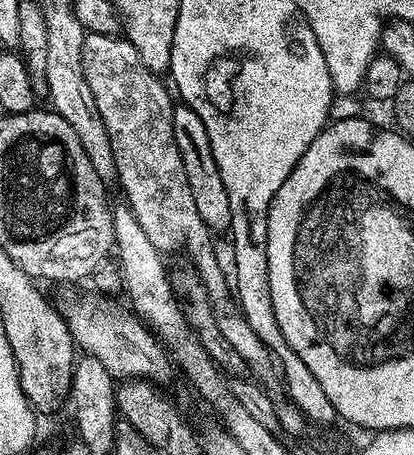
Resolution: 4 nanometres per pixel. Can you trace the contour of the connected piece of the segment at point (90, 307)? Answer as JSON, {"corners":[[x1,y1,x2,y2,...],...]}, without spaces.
{"corners":[[98,293,79,295,68,307,65,318,71,336,86,354,97,358,114,377,142,377,152,381,167,367,169,355,156,334,133,313,114,311,108,300]]}

